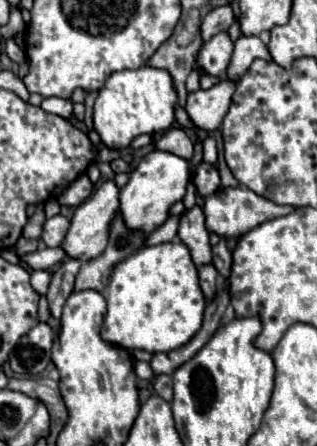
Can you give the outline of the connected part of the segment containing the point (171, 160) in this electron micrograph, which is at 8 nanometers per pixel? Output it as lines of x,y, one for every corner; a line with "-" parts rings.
160,150
146,154
130,174
128,184
120,190
120,214
122,220
126,220
126,228
142,228
142,232
152,232
162,226
170,216
172,204
184,198
188,178
190,164
184,158

